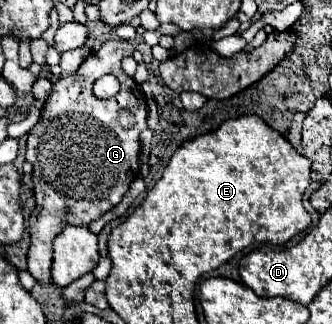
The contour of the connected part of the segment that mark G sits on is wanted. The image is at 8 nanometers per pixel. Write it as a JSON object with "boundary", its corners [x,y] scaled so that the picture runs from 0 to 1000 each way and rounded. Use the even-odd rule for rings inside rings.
{"boundary":[[[352,120],[352,127],[316,127],[304,139],[304,151],[268,164],[226,231],[184,238],[160,262],[160,281],[154,281],[154,293],[136,312],[136,330],[130,330],[130,349],[123,349],[117,373],[87,404],[75,491],[99,509],[105,627],[111,633],[105,633],[105,645],[93,657],[93,682],[87,682],[93,756],[87,756],[87,787],[81,787],[81,812],[87,812],[81,836],[123,880],[148,880],[154,873],[160,738],[190,713],[190,701],[202,701],[202,694],[262,701],[280,676],[304,670],[340,633],[352,633],[370,614],[370,602],[383,596],[395,559],[419,540],[419,478],[425,478],[419,410],[431,398],[443,398],[443,318],[437,318],[437,293],[431,293],[425,269],[389,231],[377,231],[370,213],[364,213],[370,176],[401,170],[401,157],[407,157],[407,145],[389,127]],[[322,225],[334,225],[334,231],[346,231],[358,244],[364,281],[346,299],[334,299],[334,306],[292,306],[280,293],[280,256],[298,238],[322,231]],[[370,336],[383,336],[407,361],[407,386],[389,392],[389,398],[364,392],[358,373],[352,373],[358,343],[370,343]],[[196,639],[208,639],[214,657],[190,657]]]}

